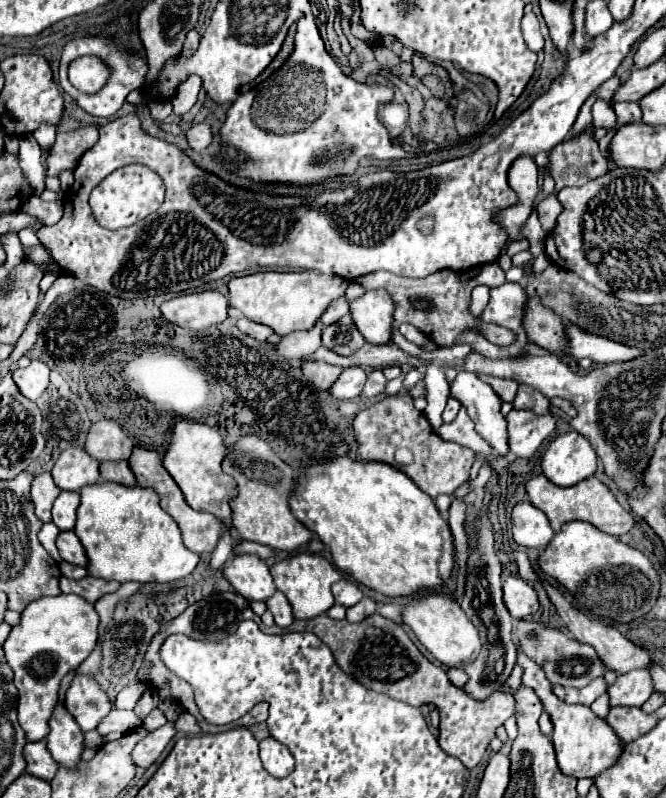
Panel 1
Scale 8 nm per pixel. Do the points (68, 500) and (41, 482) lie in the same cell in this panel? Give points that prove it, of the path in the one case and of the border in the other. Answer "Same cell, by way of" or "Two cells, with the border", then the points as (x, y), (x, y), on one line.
Two cells, with the border (52, 522), (51, 509), (53, 503), (55, 502), (55, 499), (57, 499), (59, 493), (61, 493), (62, 490)

